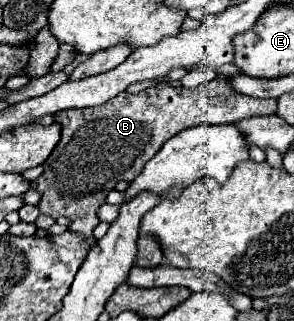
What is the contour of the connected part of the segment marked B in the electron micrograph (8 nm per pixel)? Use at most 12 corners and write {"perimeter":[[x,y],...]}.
{"perimeter":[[160,82],[62,110],[40,214],[96,244],[96,210],[166,140],[276,114],[274,98]]}

